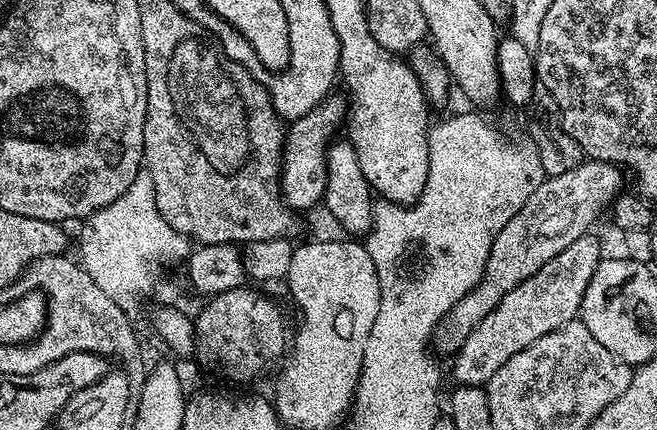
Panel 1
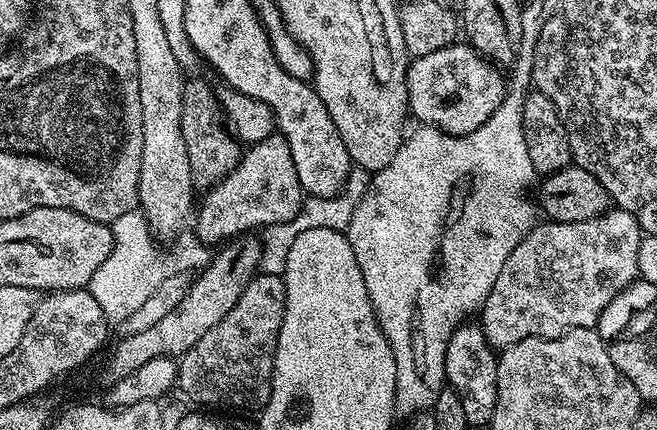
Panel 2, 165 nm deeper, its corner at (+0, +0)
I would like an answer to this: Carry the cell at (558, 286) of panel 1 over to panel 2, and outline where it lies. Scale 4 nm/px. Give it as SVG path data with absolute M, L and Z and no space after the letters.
M609 210L586 222L537 223L526 238L514 246L510 258L506 258L506 266L502 266L498 279L494 281L494 290L490 290L479 313L478 323L493 349L510 348L531 336L554 340L575 328L595 329L602 310L606 310L612 299L637 279L641 235L639 220L621 210Z

